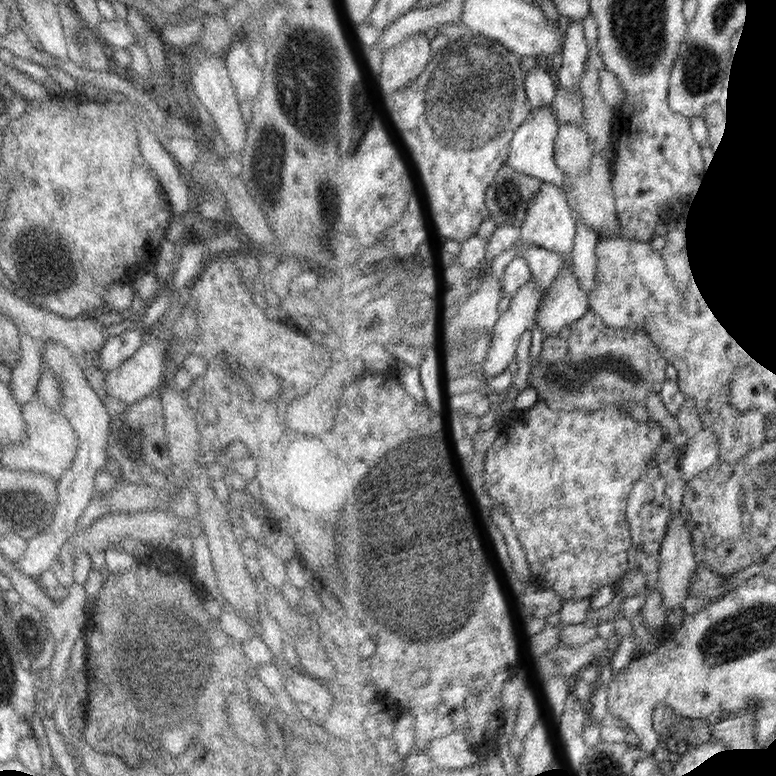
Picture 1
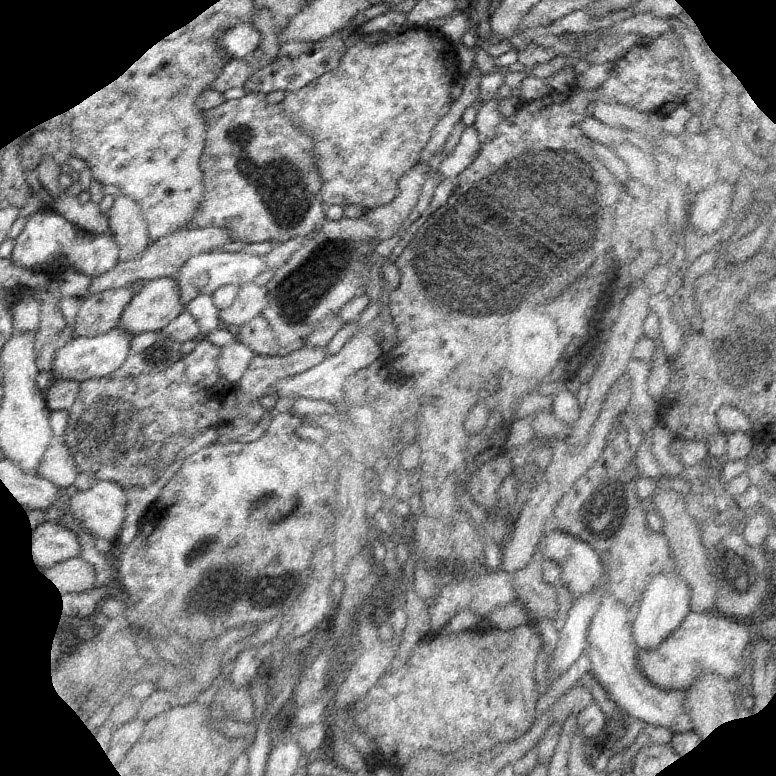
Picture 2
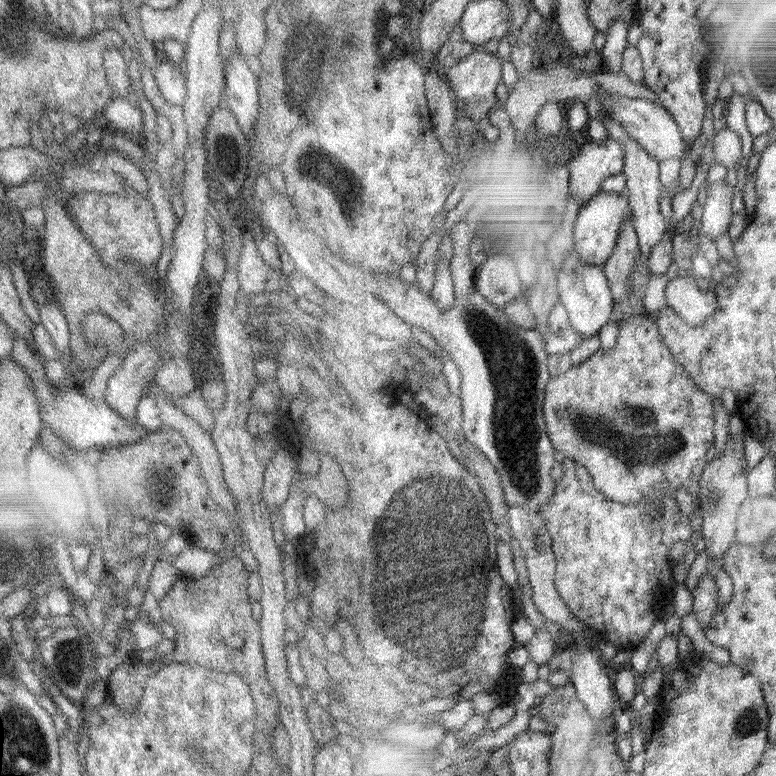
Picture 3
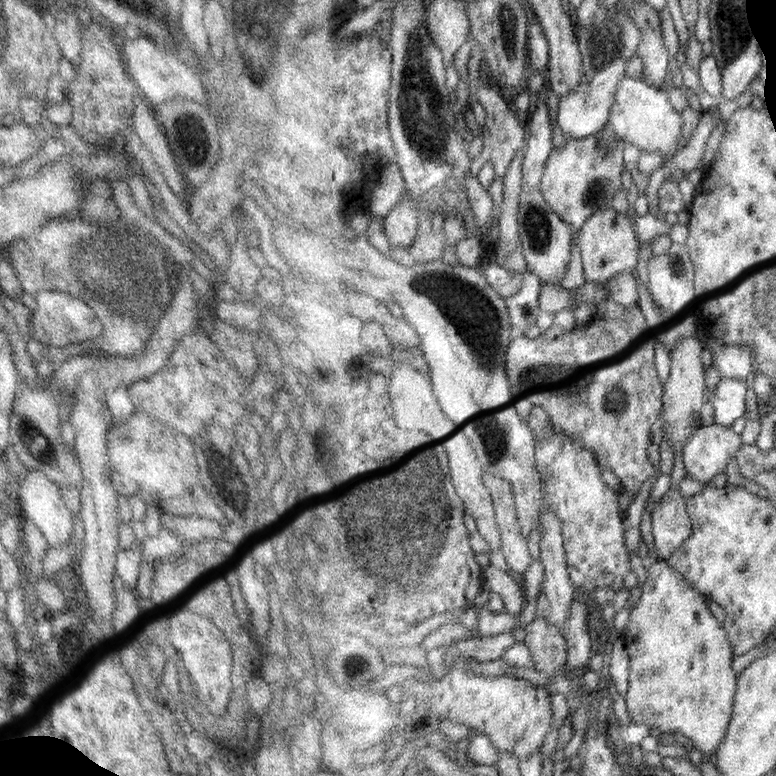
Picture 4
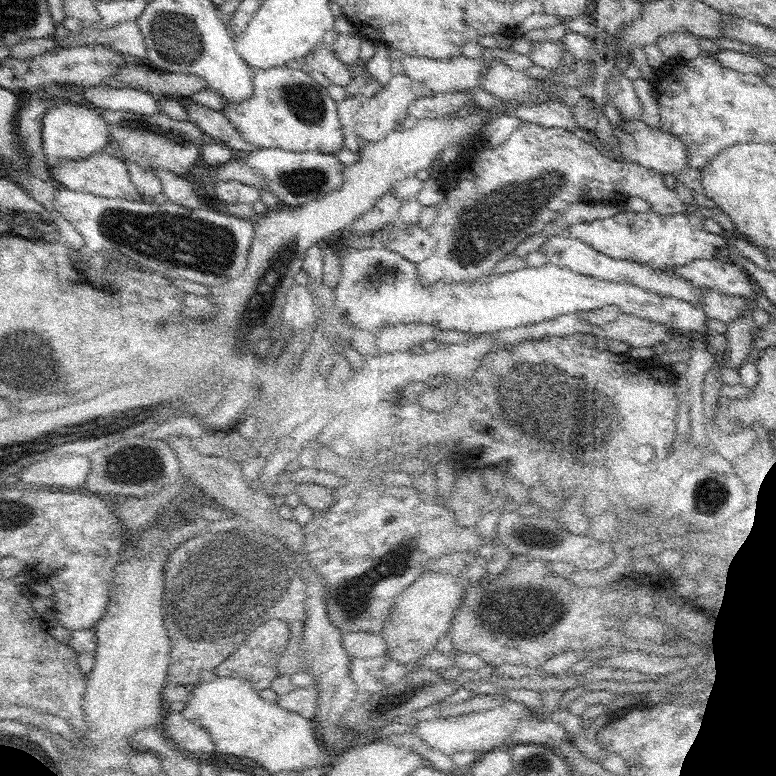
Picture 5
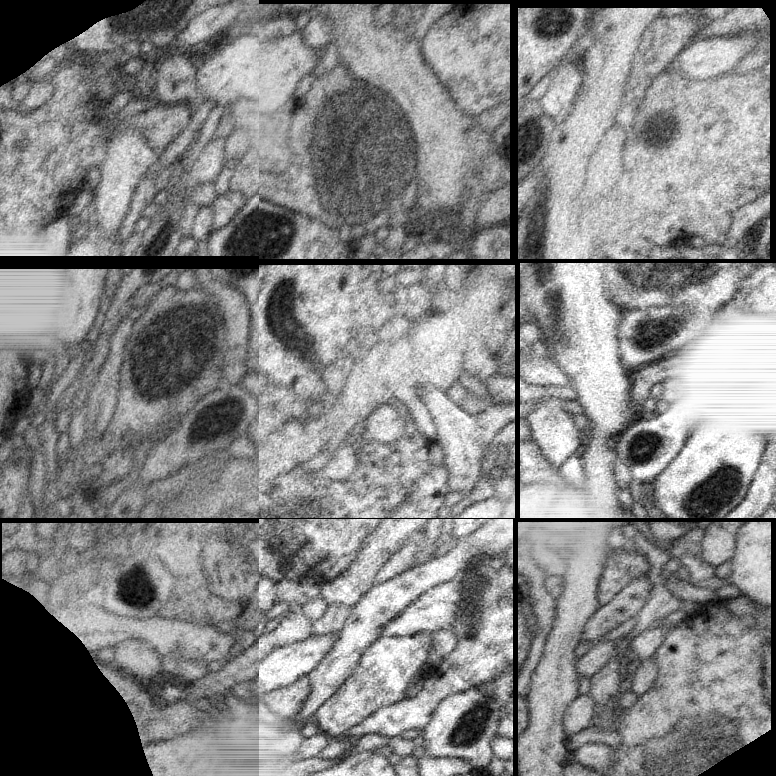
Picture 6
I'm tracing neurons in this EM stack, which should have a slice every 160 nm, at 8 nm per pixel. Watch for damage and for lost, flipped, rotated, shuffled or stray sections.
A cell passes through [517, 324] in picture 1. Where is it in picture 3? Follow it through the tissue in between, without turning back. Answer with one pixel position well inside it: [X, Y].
[584, 289]

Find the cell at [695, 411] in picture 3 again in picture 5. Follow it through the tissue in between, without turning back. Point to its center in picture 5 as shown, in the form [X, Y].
[504, 196]

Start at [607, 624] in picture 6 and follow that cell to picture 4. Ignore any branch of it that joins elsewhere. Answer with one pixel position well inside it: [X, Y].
[610, 245]

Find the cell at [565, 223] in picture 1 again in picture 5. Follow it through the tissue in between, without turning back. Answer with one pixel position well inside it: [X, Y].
[287, 108]

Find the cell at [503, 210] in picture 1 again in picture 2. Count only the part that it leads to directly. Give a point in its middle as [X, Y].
[148, 350]

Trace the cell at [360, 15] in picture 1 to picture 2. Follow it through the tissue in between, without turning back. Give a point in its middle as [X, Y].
[75, 573]

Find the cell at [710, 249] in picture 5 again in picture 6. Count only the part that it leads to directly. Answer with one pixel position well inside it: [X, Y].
[386, 669]

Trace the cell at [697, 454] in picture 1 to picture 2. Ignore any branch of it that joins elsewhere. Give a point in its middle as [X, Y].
[239, 40]

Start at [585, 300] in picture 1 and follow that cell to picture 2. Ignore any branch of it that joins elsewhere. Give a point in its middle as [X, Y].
[161, 256]

